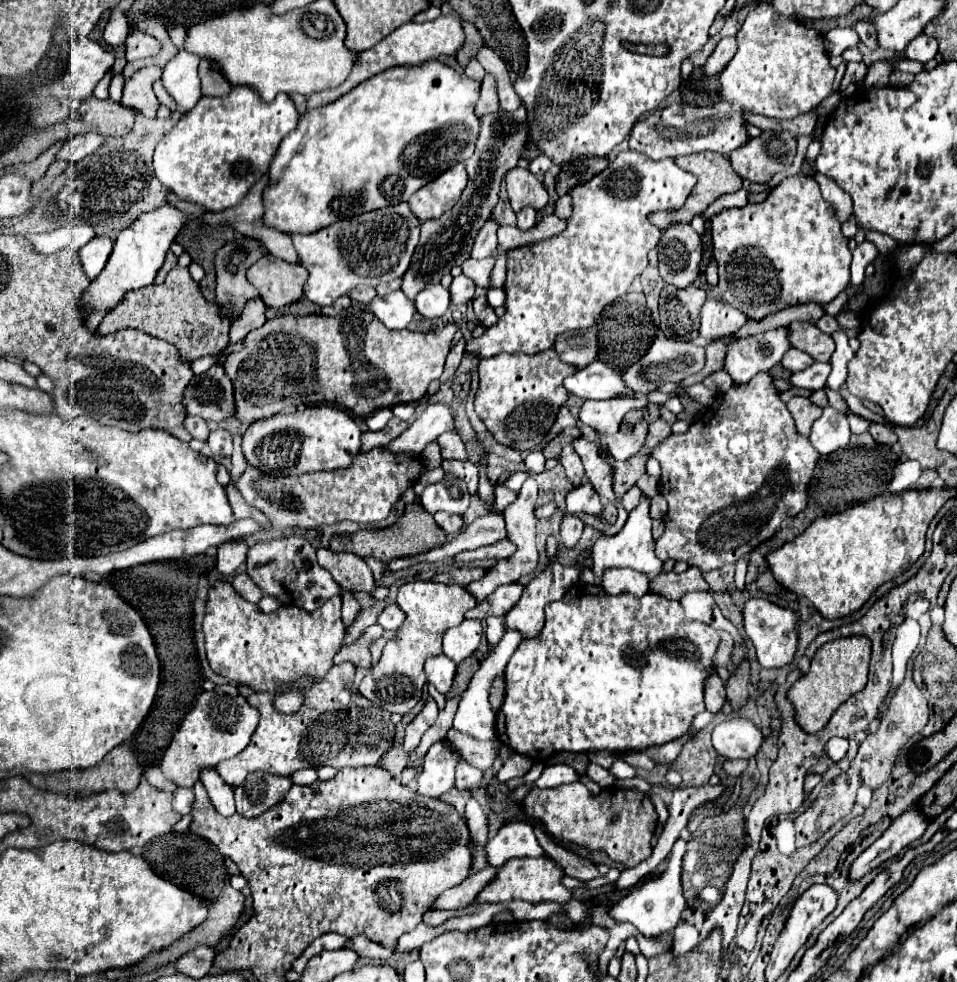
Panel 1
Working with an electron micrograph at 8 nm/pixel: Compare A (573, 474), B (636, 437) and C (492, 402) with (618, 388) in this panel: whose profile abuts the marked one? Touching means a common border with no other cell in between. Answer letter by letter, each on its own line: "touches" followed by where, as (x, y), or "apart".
A: apart
B: apart
C: touches (565, 378)

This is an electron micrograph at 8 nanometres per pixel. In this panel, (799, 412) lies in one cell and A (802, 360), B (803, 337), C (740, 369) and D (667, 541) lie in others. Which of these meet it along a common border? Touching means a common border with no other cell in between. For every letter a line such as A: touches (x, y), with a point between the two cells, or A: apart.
A: apart
B: apart
C: apart
D: touches (794, 422)

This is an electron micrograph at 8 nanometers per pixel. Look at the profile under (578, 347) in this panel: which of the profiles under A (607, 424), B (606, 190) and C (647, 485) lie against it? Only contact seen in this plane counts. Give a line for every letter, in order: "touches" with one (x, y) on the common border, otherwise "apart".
A: apart
B: touches (571, 330)
C: apart

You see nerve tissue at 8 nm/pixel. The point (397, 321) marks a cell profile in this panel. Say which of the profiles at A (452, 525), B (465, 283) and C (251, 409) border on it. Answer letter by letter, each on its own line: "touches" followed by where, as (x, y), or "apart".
A: apart
B: apart
C: touches (383, 323)

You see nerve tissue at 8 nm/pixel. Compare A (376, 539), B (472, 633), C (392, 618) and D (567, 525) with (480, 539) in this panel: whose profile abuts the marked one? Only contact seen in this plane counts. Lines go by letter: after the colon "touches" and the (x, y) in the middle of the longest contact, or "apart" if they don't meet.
A: touches (419, 553)
B: apart
C: apart
D: apart

